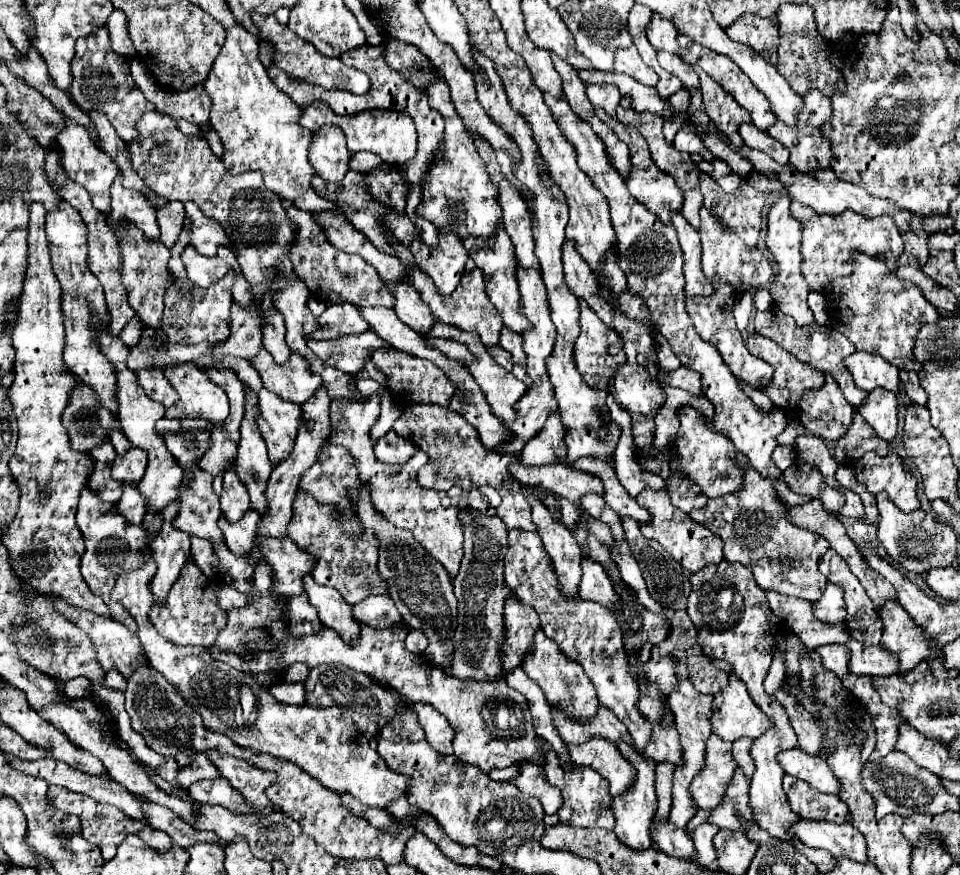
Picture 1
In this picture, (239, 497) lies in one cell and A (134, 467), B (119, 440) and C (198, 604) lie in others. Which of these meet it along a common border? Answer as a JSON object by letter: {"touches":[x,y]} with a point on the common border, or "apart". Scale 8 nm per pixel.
{"A":"apart","B":"apart","C":"apart"}

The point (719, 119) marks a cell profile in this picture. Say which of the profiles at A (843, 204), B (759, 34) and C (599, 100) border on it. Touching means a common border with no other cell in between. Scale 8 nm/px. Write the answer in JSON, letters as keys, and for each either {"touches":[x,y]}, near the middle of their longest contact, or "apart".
{"A":{"touches":[729,138]},"B":"apart","C":"apart"}

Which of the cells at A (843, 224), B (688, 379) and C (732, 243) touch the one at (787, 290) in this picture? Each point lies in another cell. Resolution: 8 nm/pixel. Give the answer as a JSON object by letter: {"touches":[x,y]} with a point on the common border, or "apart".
{"A":{"touches":[800,245]},"B":"apart","C":{"touches":[773,269]}}

